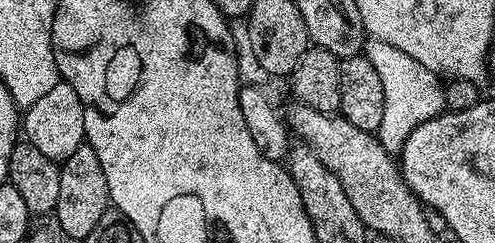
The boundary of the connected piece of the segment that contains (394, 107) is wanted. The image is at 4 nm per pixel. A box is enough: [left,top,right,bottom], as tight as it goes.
[364,37,446,155]

